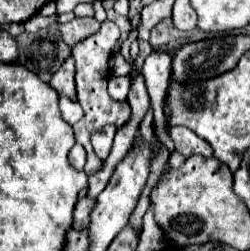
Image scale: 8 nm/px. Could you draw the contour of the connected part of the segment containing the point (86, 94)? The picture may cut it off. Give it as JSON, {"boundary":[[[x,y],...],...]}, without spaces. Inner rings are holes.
{"boundary":[[[105,20],[99,28],[99,32],[95,32],[93,36],[85,38],[83,42],[77,42],[73,46],[73,58],[75,58],[75,66],[77,66],[77,74],[75,74],[75,84],[77,84],[77,102],[83,106],[83,118],[73,124],[73,132],[75,132],[75,140],[79,144],[83,144],[83,148],[87,150],[87,164],[85,164],[85,172],[87,174],[95,174],[103,168],[103,160],[95,154],[93,146],[91,146],[91,134],[99,128],[103,128],[105,124],[113,124],[117,128],[121,128],[123,124],[127,124],[127,120],[131,118],[131,108],[127,102],[115,102],[109,94],[107,94],[107,78],[109,78],[109,58],[113,54],[113,48],[119,40],[119,28],[117,24]]]}

